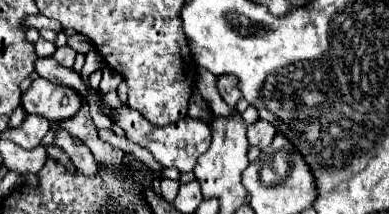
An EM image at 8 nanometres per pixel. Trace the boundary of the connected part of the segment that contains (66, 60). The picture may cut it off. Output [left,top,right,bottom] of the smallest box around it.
[53,46,75,68]

